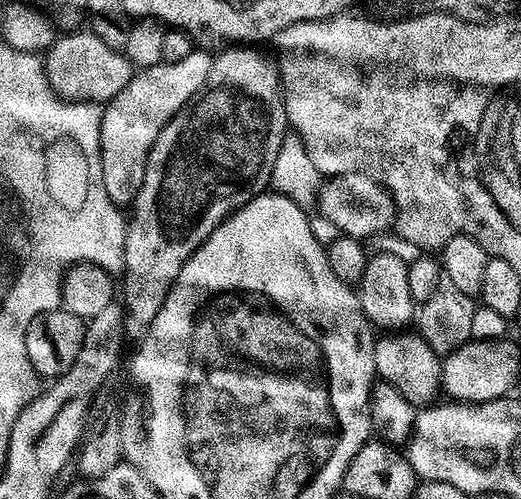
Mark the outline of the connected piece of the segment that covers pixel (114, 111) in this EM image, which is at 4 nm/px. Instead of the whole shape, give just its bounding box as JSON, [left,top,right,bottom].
[100,50,212,206]

